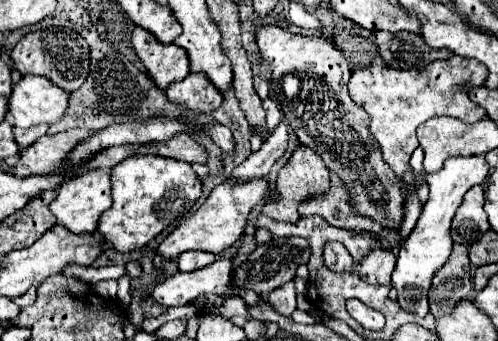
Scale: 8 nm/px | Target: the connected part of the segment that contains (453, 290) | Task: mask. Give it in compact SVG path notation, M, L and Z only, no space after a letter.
M453 244L453 252L445 266L433 278L433 286L429 290L429 306L431 314L439 316L441 312L449 312L457 300L469 298L473 290L471 284L471 264L467 258L467 246Z

